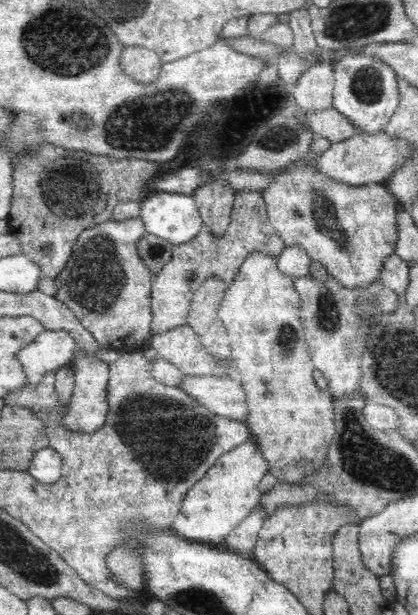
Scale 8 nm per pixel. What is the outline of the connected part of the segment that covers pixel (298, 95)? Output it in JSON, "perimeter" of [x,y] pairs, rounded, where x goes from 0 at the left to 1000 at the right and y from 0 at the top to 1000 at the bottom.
{"perimeter":[[[758,101],[720,120],[699,154],[725,182],[780,179],[797,174],[797,143],[797,107]]]}

